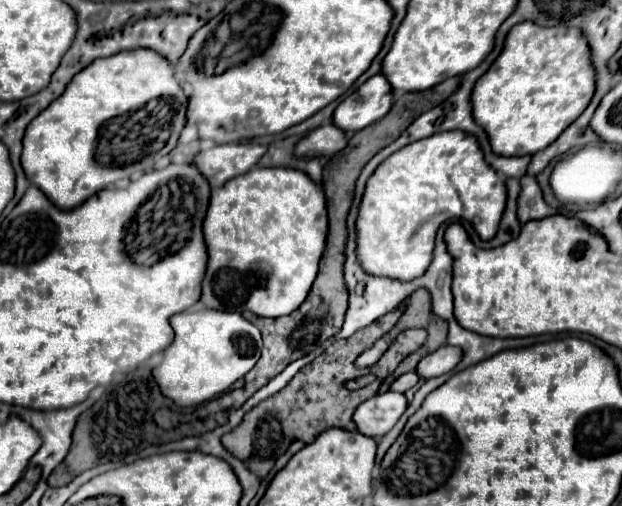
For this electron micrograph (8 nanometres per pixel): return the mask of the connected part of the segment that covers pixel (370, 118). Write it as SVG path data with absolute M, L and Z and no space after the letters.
M382 74L368 78L358 94L344 98L332 116L332 122L344 132L358 132L380 120L392 106L394 92Z

